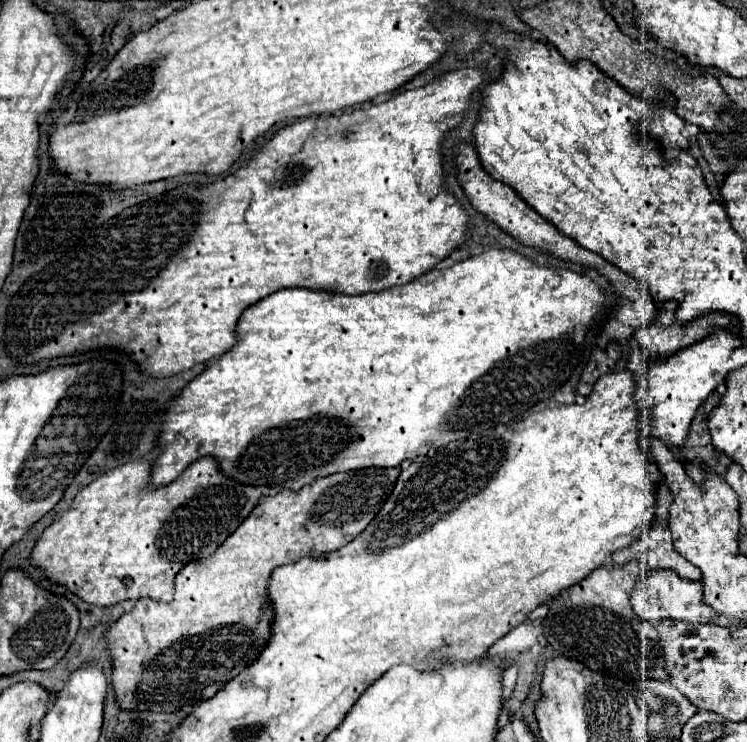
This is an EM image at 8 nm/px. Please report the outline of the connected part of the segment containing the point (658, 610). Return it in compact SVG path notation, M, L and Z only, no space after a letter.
M647 566L641 582L635 586L635 590L631 594L631 604L633 604L635 612L653 626L657 626L659 620L663 620L663 618L673 618L673 620L693 622L693 624L709 624L715 614L713 608L709 608L703 602L701 582L685 580L675 570L667 570L667 568L663 570L663 568L649 568Z

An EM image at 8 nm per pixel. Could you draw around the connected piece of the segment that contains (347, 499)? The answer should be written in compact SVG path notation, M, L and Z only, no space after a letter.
M363 468L363 470L353 470L353 472L343 472L343 474L331 474L327 478L317 478L313 484L303 486L297 492L291 490L281 490L275 496L265 496L257 502L257 508L253 508L253 512L249 514L249 520L241 522L241 528L237 528L237 532L233 532L233 536L229 536L229 540L225 540L225 544L221 544L221 548L217 548L217 552L213 552L213 556L201 558L201 560L193 560L189 566L181 568L181 572L177 574L175 580L175 598L167 604L155 602L155 600L137 600L133 610L125 612L107 632L105 632L105 640L107 640L107 648L109 654L113 658L113 678L111 678L111 686L115 690L115 700L117 706L121 706L121 710L129 710L129 712L179 712L181 708L189 708L193 704L199 704L211 696L215 696L233 676L237 676L243 668L247 668L263 650L263 646L269 640L271 634L271 618L273 618L273 610L267 598L267 580L273 572L273 568L283 566L283 564L291 564L297 562L299 558L305 556L319 556L319 554L327 554L331 550L337 550L341 546L345 546L347 542L351 542L359 532L365 530L365 526L373 520L373 516L379 512L381 504L385 504L387 496L393 490L393 484L399 476L397 468Z

